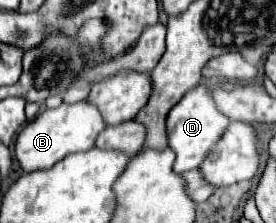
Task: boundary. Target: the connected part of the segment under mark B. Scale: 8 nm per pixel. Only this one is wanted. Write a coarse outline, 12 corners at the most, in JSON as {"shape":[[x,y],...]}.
{"shape":[[94,103],[46,109],[16,139],[26,173],[92,149],[106,123]]}

